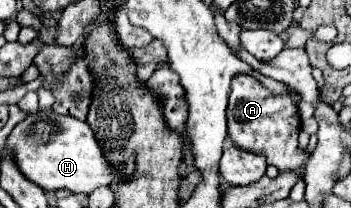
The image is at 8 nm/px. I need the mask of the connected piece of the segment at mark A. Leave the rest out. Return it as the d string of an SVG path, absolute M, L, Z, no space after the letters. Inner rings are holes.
M237 74L231 84L229 108L227 108L227 126L233 144L241 146L247 152L263 154L267 164L275 166L279 172L299 172L307 160L307 154L299 150L297 134L301 128L299 110L289 96L275 94L267 90L257 78L249 74Z

